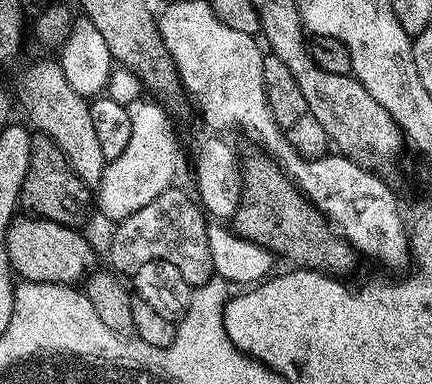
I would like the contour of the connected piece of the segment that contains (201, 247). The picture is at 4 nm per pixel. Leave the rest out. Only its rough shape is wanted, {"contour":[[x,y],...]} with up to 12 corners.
{"contour":[[172,187],[114,226],[112,266],[173,263],[193,287],[213,276],[209,221]]}

